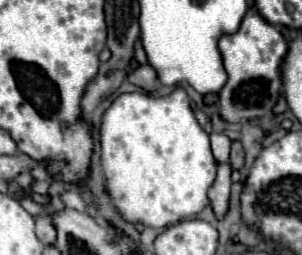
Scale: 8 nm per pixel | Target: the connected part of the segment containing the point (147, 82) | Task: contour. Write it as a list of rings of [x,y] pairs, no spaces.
[[[145,64],[145,66],[137,66],[137,68],[127,76],[127,80],[129,80],[131,84],[147,90],[147,92],[153,92],[153,90],[155,90],[157,74],[155,74],[155,70],[153,70],[149,64]]]

